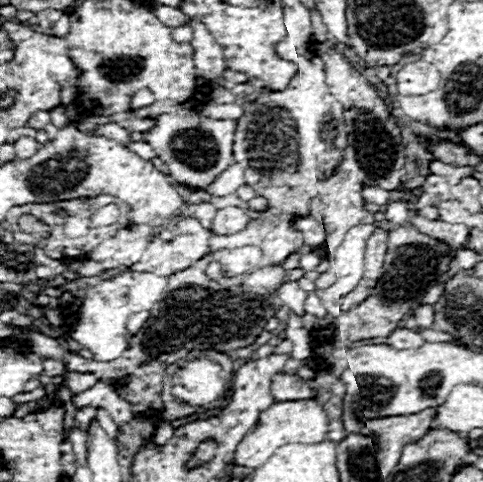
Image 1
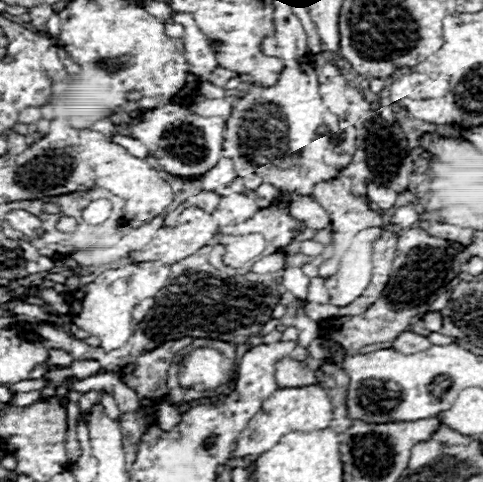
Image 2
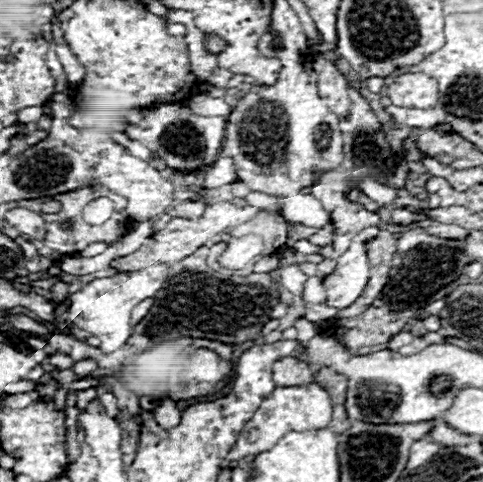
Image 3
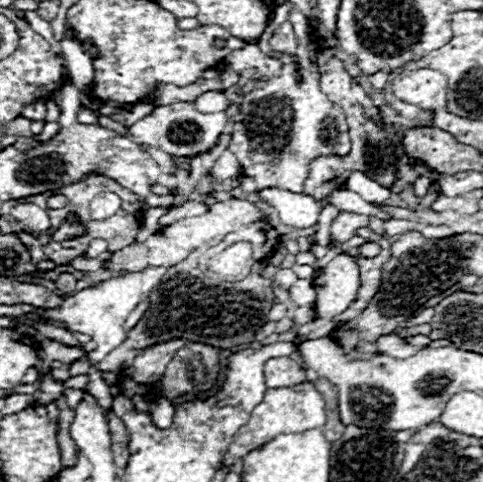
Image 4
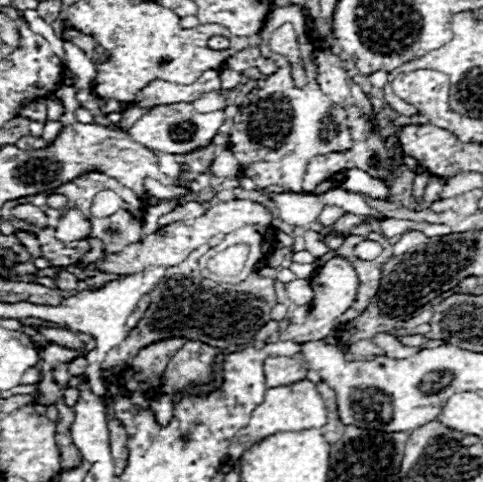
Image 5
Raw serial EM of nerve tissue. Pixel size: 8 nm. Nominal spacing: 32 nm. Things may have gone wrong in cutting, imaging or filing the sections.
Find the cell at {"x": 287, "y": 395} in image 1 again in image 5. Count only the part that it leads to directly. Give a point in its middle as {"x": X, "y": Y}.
{"x": 281, "y": 371}

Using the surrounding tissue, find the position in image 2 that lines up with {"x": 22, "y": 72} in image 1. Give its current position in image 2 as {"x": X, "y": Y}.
{"x": 13, "y": 68}

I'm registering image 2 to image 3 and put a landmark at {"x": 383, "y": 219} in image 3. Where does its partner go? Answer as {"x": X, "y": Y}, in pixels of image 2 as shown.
{"x": 384, "y": 219}

